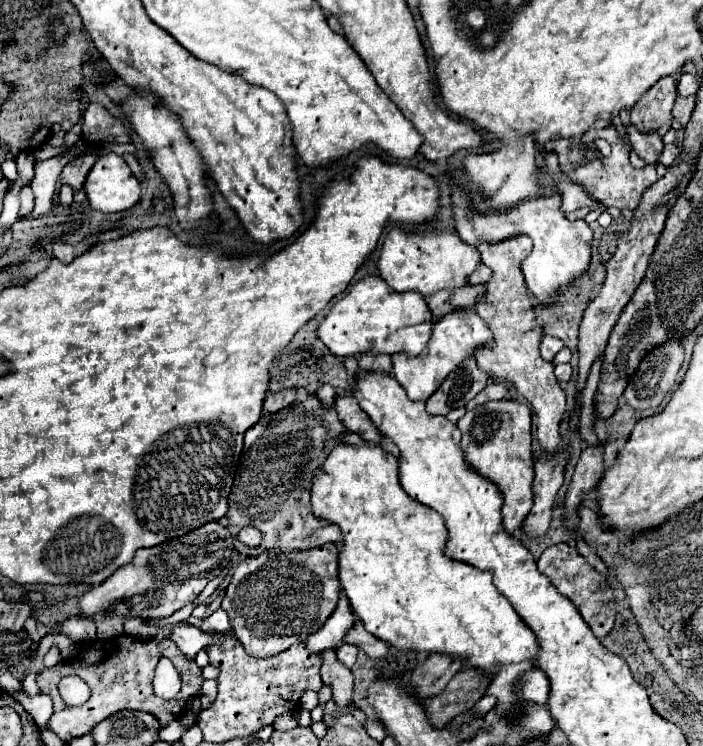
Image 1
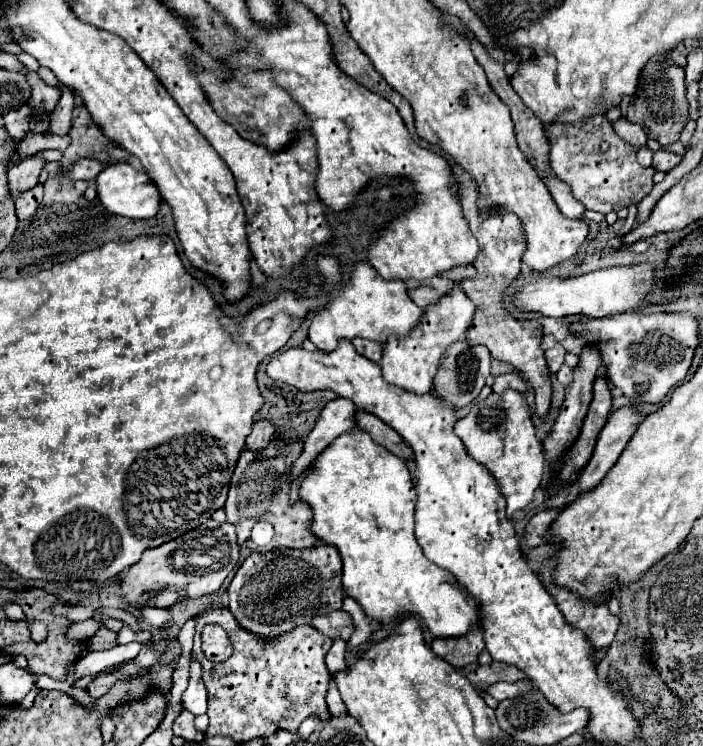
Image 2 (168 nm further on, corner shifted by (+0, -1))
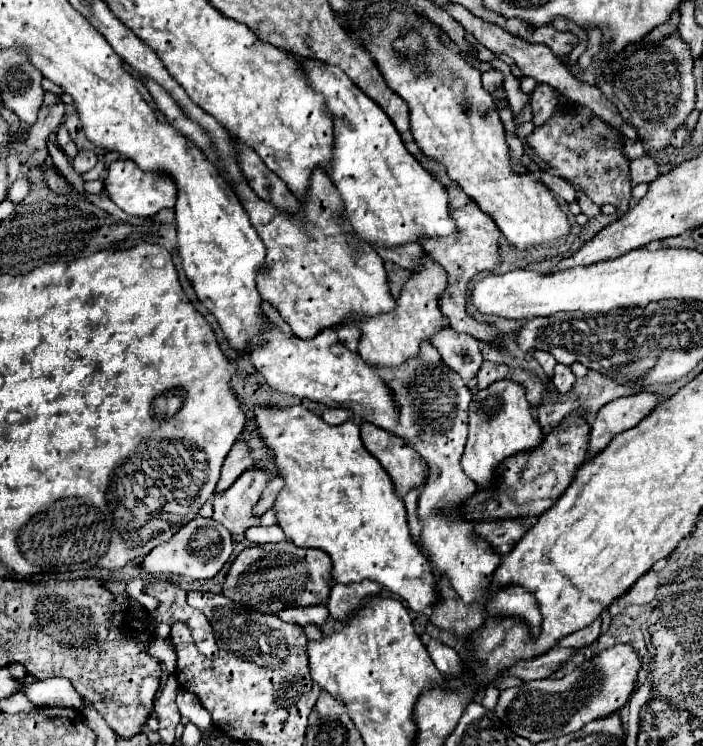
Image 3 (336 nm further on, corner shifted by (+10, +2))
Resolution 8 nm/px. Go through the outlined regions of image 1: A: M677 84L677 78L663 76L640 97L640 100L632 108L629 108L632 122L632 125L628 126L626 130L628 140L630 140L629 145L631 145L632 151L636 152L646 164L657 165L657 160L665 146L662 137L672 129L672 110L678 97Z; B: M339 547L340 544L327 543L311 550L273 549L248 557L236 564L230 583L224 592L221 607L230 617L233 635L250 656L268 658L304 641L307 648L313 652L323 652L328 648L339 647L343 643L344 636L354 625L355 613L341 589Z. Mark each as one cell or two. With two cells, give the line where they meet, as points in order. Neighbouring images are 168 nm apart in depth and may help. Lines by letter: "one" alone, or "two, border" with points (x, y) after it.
A: two, border (632, 125), (635, 125), (641, 131), (652, 132), (661, 137)
B: two, border (342, 592), (334, 610), (325, 622), (306, 640)

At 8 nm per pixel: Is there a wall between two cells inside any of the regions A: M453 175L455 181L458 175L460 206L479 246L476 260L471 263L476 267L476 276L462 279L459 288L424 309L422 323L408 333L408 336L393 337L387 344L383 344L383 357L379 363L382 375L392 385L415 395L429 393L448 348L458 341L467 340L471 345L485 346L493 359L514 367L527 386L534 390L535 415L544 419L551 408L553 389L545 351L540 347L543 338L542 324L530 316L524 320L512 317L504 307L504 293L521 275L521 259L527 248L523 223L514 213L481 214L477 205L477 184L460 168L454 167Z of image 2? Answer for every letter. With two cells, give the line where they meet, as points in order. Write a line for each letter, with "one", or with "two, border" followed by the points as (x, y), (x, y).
A: two, border (459, 288), (475, 306), (471, 327), (467, 331), (465, 339)

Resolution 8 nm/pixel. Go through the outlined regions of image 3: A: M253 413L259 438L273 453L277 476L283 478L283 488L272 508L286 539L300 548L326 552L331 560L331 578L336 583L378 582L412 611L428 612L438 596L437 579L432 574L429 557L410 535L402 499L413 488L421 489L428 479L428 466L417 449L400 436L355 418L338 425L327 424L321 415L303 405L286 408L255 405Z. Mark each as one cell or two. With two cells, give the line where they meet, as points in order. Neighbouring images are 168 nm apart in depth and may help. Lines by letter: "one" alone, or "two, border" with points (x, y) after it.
A: two, border (360, 422), (358, 432), (364, 448), (386, 472), (395, 491), (401, 497)

